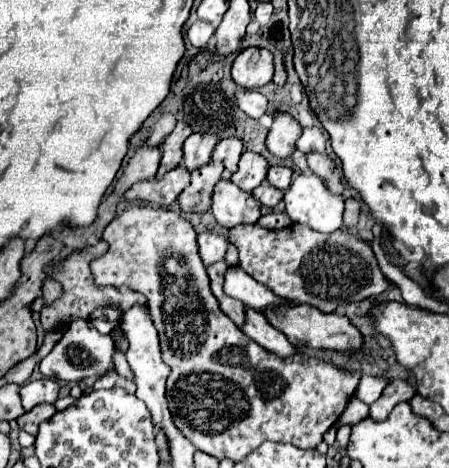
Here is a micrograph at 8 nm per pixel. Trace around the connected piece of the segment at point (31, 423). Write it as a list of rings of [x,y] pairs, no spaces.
[[[41,403],[41,405],[33,407],[31,411],[23,413],[21,417],[17,417],[17,425],[19,425],[19,429],[23,429],[23,431],[27,431],[27,433],[37,435],[37,427],[39,427],[39,423],[45,421],[45,419],[49,419],[55,411],[57,411],[57,409],[55,409],[53,405],[49,405],[49,403]]]

